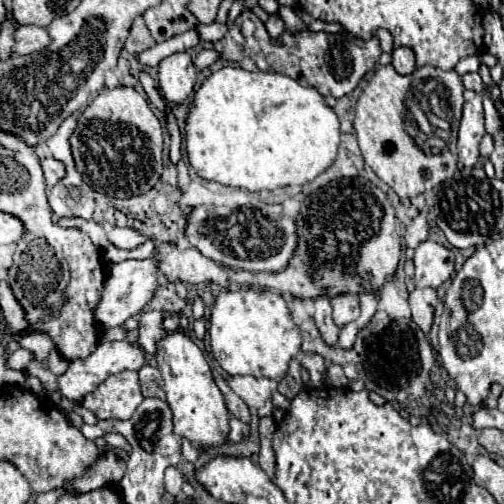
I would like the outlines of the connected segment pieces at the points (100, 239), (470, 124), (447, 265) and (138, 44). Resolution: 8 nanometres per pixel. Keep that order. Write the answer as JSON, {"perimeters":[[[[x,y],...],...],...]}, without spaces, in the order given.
{"perimeters":[[[[72,216],[72,218],[60,218],[58,222],[64,224],[64,226],[76,226],[76,228],[80,228],[80,230],[84,230],[96,246],[100,246],[102,250],[108,248],[106,232],[104,232],[104,228],[98,226],[94,220],[84,220],[84,218],[74,218],[74,216]]],[[[464,90],[464,110],[458,130],[458,166],[472,168],[480,162],[480,140],[484,138],[484,110],[482,94],[474,90]]],[[[426,240],[416,248],[414,266],[416,266],[414,282],[418,288],[424,286],[438,288],[454,272],[454,252],[438,242]]],[[[138,16],[138,18],[134,20],[134,24],[132,24],[132,30],[130,30],[130,36],[128,36],[124,48],[126,48],[130,54],[138,54],[138,52],[142,52],[142,50],[152,48],[154,44],[156,44],[156,42],[152,40],[152,36],[150,36],[146,24],[144,24],[144,18]]]]}

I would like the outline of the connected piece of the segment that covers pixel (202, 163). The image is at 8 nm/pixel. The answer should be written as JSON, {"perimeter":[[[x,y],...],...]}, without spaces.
{"perimeter":[[[224,66],[212,72],[194,92],[184,136],[188,162],[198,176],[224,186],[260,192],[282,186],[302,186],[322,174],[336,158],[340,124],[338,116],[324,104],[324,96],[316,88],[300,86],[290,76],[278,72],[246,72],[238,66]]]}

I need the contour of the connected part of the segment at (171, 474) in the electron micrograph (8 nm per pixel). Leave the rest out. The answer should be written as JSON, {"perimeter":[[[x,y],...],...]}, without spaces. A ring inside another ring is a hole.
{"perimeter":[[[168,466],[166,468],[166,478],[164,478],[164,484],[166,484],[166,492],[176,496],[182,488],[182,474],[178,472],[178,468],[174,466]]]}

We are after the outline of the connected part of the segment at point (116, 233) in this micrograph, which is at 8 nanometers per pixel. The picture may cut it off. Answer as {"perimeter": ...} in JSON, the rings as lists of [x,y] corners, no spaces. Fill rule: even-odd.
{"perimeter":[[[112,228],[108,232],[108,238],[118,248],[128,248],[128,250],[138,248],[140,244],[144,244],[148,240],[146,234],[142,234],[140,230],[132,230],[132,228]]]}

